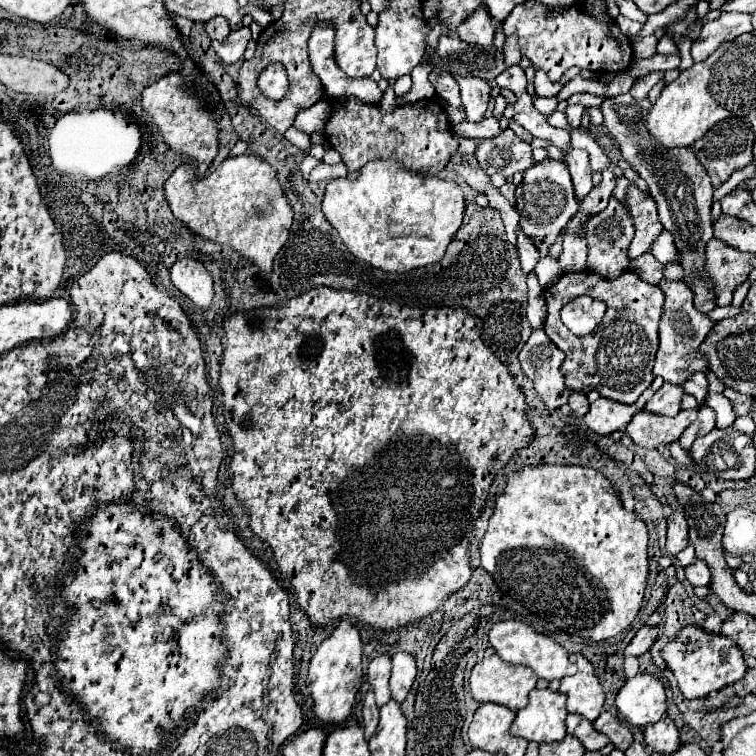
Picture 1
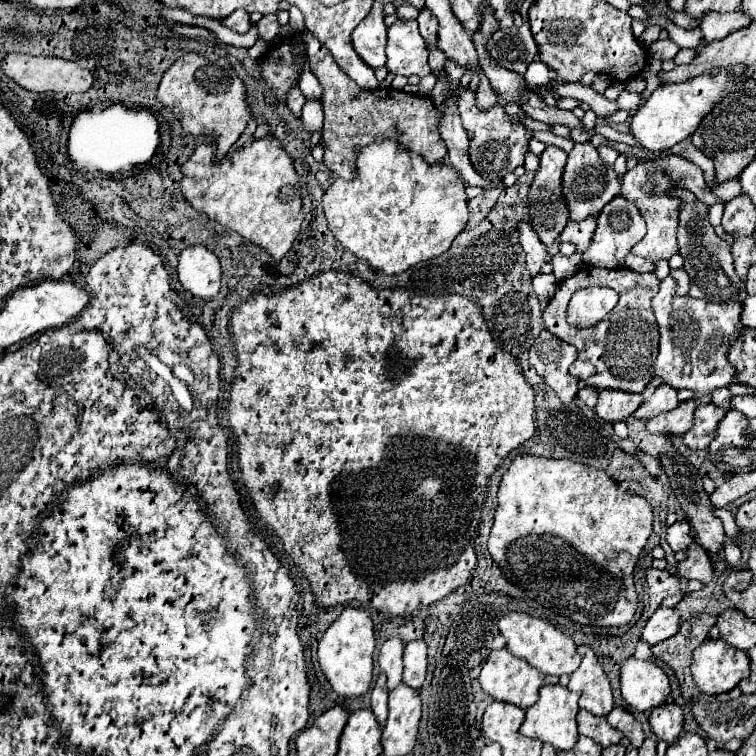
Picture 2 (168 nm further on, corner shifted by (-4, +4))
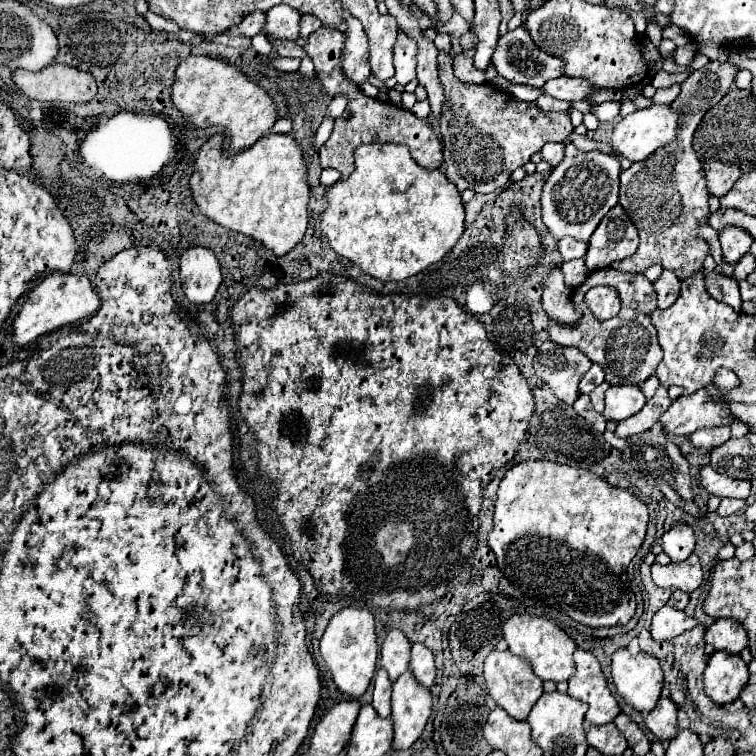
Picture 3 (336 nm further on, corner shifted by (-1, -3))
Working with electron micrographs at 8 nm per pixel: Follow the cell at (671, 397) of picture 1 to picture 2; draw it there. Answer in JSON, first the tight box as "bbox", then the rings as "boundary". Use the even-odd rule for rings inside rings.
{"bbox":[633,383,679,421],"boundary":[[[663,383],[663,385],[657,387],[655,393],[633,413],[633,417],[647,421],[647,419],[653,419],[655,415],[659,415],[659,413],[663,413],[663,411],[675,409],[677,405],[679,405],[679,401],[677,401],[677,389],[671,387],[671,385],[667,385],[667,383]]]}

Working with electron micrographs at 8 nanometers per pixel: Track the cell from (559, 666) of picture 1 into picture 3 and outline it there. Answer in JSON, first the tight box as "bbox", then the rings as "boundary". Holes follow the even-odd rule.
{"bbox":[502,614,576,682],"boundary":[[[514,614],[514,616],[510,616],[506,620],[506,624],[504,624],[502,630],[504,630],[504,640],[508,642],[510,652],[516,654],[516,656],[524,656],[532,664],[534,674],[538,678],[542,678],[542,680],[554,680],[554,682],[570,680],[570,676],[574,674],[572,654],[576,650],[576,644],[552,620],[548,620],[546,616]]]}

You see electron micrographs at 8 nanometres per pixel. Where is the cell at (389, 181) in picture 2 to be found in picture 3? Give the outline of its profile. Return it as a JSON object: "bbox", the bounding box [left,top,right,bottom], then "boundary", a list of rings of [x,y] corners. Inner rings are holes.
{"bbox":[320,144,464,280],"boundary":[[[404,144],[360,146],[354,158],[354,172],[346,180],[338,180],[326,192],[328,208],[322,214],[320,228],[330,246],[378,280],[406,280],[442,260],[464,232],[464,210],[456,184],[452,184],[442,170],[426,170],[418,166]]]}

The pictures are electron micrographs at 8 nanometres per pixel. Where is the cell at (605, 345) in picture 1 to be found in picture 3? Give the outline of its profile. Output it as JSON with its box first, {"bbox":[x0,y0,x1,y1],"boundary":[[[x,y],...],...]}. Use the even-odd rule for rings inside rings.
{"bbox":[550,268,662,384],"boundary":[[[612,268],[592,272],[582,286],[574,290],[574,304],[580,312],[584,312],[584,320],[580,320],[574,326],[560,326],[554,320],[550,320],[550,338],[556,344],[562,346],[574,346],[580,352],[584,352],[592,362],[600,364],[606,372],[606,380],[610,384],[642,384],[646,378],[650,378],[656,370],[656,366],[662,360],[662,348],[658,344],[656,328],[652,328],[650,314],[658,308],[656,306],[656,292],[652,288],[652,282],[644,274],[630,274],[630,272],[618,272]],[[608,284],[614,286],[620,292],[622,308],[620,312],[610,320],[596,320],[594,314],[588,312],[588,306],[584,302],[584,296],[588,288]]]}

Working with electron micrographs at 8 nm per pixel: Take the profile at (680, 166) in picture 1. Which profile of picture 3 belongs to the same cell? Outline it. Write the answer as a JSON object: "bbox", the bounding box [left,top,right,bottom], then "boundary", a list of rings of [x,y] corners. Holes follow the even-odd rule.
{"bbox":[706,274,742,312],"boundary":[[[706,274],[706,290],[714,300],[730,304],[736,312],[740,312],[742,298],[738,282],[734,278],[728,278],[724,274]]]}

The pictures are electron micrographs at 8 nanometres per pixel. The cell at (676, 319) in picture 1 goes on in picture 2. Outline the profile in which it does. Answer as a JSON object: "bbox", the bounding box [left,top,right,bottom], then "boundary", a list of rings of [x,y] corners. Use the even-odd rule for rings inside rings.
{"bbox":[653,275,743,395],"boundary":[[[669,275],[661,281],[659,293],[653,297],[653,311],[661,333],[655,375],[663,377],[675,389],[691,389],[699,395],[709,395],[717,387],[735,383],[735,369],[727,361],[727,349],[743,329],[739,321],[741,303],[717,305],[689,295],[679,297],[675,289],[677,281]]]}

